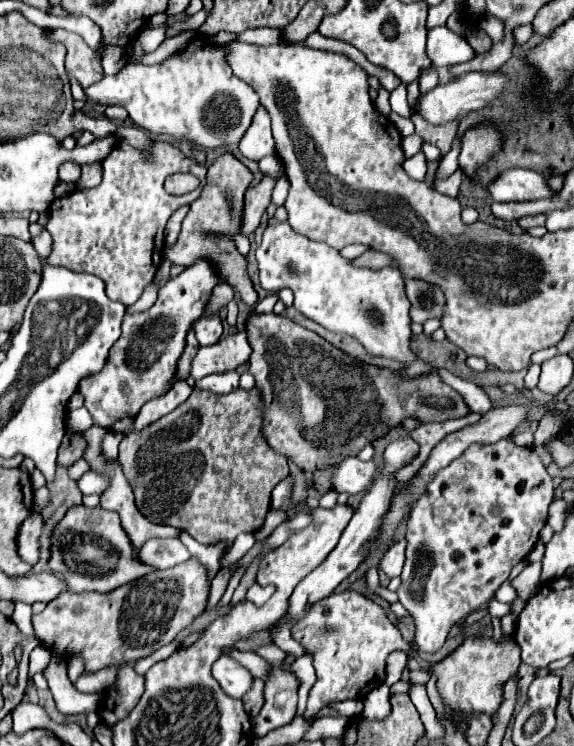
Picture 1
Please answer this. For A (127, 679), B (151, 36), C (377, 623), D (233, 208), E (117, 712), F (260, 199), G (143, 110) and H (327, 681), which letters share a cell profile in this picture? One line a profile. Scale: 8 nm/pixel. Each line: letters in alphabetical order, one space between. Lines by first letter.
A E
B
C H
D
F
G

